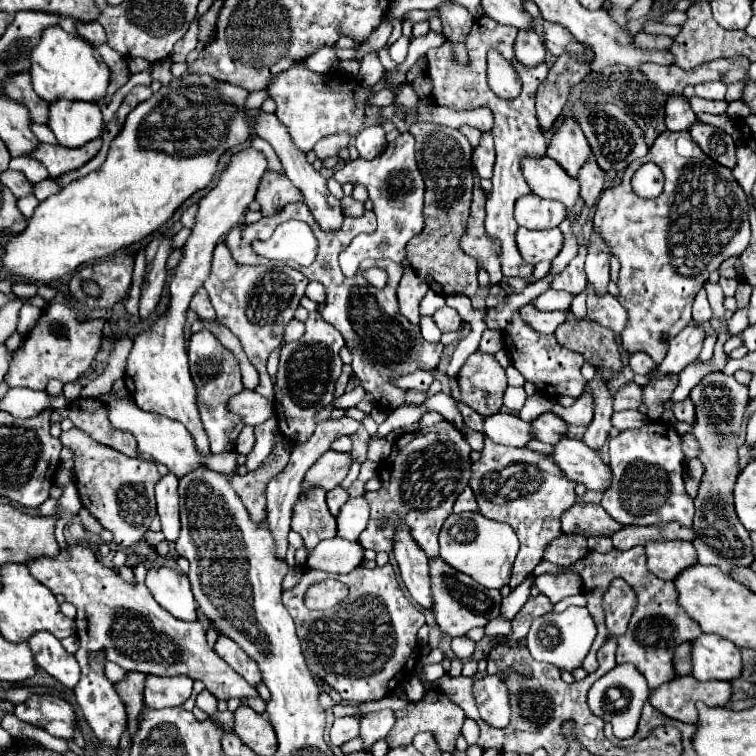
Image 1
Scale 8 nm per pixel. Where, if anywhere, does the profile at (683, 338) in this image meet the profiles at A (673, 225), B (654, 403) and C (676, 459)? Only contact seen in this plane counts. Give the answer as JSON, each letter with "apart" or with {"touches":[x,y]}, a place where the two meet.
{"A":{"touches":[670,340]},"B":{"touches":[666,375]},"C":"apart"}

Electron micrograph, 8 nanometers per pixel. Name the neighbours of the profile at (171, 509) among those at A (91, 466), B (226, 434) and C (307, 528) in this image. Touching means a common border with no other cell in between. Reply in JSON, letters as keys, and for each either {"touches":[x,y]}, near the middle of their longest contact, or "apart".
{"A":{"touches":[155,496]},"B":"apart","C":"apart"}

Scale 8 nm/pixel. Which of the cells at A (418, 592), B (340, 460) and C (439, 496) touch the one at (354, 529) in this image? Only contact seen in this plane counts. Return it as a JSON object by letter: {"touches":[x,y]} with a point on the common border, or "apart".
{"A":"apart","B":"apart","C":{"touches":[362,532]}}

